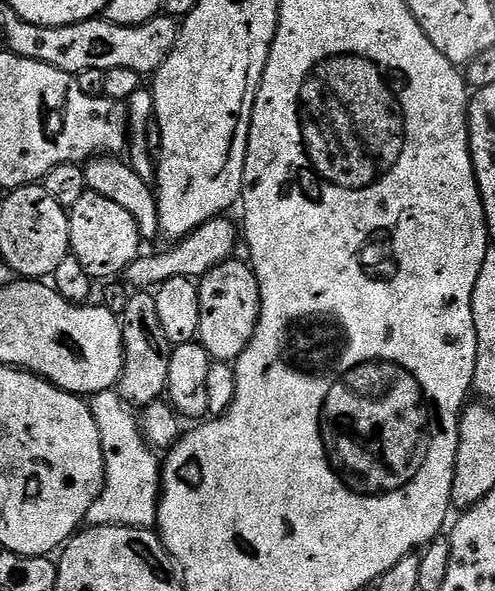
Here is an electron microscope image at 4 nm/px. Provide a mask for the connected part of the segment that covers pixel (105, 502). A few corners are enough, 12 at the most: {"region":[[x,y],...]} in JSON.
{"region":[[119,390],[91,396],[104,488],[87,526],[153,530],[161,456]]}

